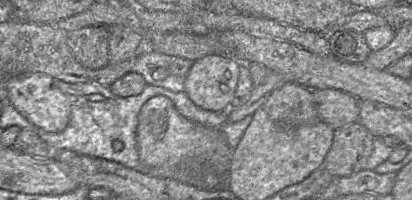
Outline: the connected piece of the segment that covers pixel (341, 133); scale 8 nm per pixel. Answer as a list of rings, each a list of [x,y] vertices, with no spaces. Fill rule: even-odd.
[[[359,121],[335,129],[332,146],[322,166],[334,177],[359,172],[372,153],[374,139]]]

